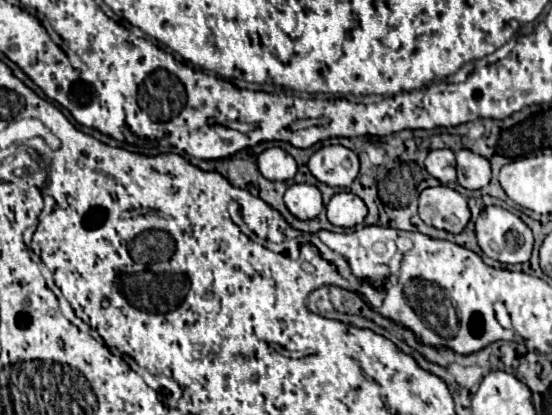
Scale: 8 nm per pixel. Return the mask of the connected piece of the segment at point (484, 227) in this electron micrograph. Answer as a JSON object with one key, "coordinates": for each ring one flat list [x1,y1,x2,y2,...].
{"coordinates":[[486,206,480,212,476,238,482,252,502,264,524,264,530,260,532,230,502,206]]}

